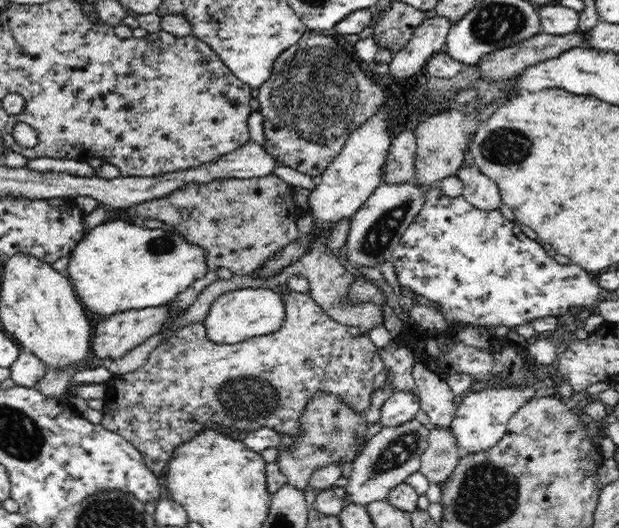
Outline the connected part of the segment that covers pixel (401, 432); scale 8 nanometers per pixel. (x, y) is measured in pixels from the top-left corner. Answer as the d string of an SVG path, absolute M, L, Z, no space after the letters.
M411 420L397 427L383 428L368 440L367 446L353 461L353 468L344 487L343 503L364 505L374 501L387 500L389 491L421 468L422 453L428 449L430 428L417 420Z

